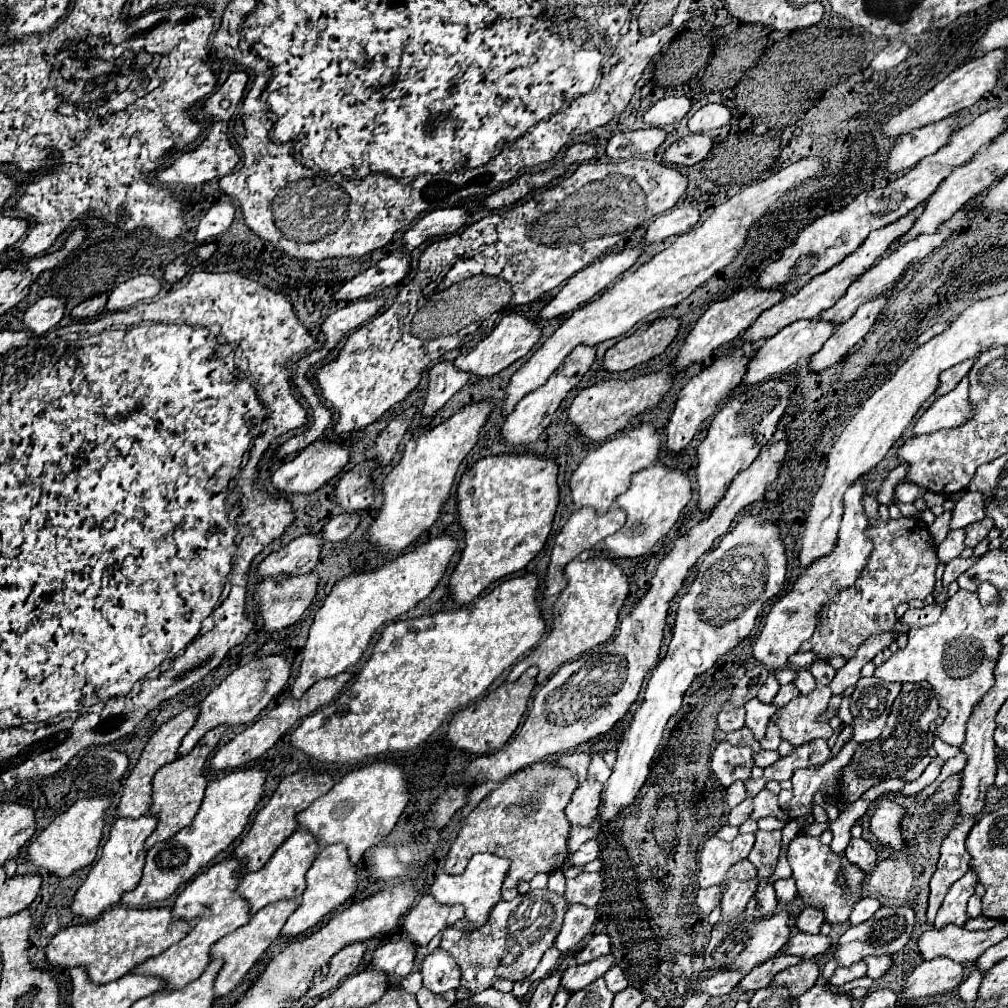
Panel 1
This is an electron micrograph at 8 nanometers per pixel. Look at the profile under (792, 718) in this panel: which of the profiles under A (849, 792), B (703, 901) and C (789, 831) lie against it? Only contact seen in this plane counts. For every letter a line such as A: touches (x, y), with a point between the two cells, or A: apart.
A: apart
B: apart
C: apart

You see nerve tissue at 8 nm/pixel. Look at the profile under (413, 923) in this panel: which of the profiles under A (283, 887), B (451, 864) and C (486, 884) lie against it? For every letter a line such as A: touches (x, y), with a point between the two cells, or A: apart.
A: apart
B: apart
C: touches (447, 904)

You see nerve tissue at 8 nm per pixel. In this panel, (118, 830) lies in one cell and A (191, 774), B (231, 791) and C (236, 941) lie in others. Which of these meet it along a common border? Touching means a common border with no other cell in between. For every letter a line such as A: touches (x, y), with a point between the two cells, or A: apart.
A: touches (153, 830)
B: touches (140, 879)
C: apart

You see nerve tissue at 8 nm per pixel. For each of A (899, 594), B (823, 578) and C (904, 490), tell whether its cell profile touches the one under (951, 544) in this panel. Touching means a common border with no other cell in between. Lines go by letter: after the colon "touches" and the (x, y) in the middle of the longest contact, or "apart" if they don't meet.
A: touches (936, 553)
B: apart
C: apart

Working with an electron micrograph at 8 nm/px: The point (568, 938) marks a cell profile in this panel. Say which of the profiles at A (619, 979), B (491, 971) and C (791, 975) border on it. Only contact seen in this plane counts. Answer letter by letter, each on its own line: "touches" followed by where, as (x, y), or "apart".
A: apart
B: touches (562, 924)
C: apart

